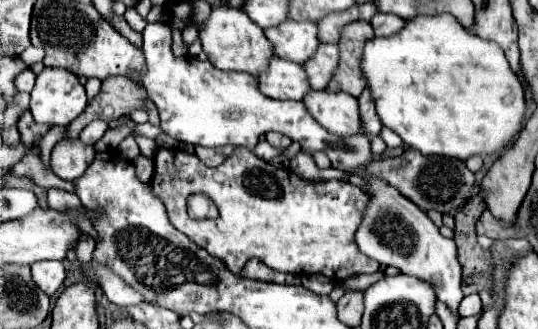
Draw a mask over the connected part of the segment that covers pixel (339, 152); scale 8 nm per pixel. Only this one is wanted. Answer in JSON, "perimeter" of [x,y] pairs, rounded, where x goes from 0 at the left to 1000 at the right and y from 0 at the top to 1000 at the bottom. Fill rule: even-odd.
{"perimeter":[[[281,70],[262,106],[277,216],[270,234],[251,234],[251,252],[262,252],[273,271],[277,301],[296,337],[299,392],[325,429],[377,447],[448,441],[470,459],[485,410],[496,398],[519,398],[545,429],[556,429],[567,465],[604,459],[615,502],[645,526],[656,526],[667,502],[690,489],[686,416],[623,416],[608,404],[608,392],[582,362],[563,307],[511,307],[481,277],[478,240],[463,222],[411,216],[388,185],[374,191],[362,173],[325,173],[320,88],[310,70]]]}

